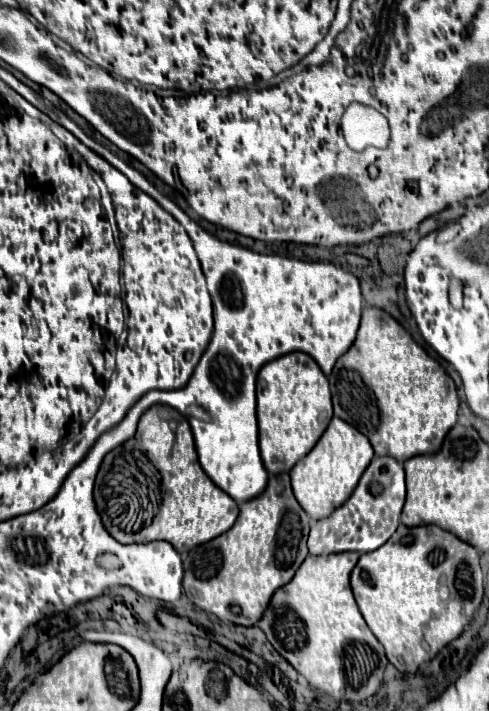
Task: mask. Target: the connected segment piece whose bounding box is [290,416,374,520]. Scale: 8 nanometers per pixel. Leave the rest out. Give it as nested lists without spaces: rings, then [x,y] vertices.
[[[334,416],[324,434],[320,436],[320,440],[316,442],[316,446],[290,470],[292,492],[298,504],[304,508],[304,512],[308,512],[312,520],[322,520],[330,516],[338,506],[342,506],[350,498],[372,456],[374,450],[368,438],[350,424],[346,424],[344,420]]]

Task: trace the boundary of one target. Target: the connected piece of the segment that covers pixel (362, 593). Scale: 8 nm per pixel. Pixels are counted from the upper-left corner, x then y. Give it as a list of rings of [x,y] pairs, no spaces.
[[[400,524],[400,528],[396,528],[390,540],[382,544],[376,552],[362,554],[350,574],[350,586],[354,592],[354,600],[368,628],[372,630],[372,634],[378,636],[378,642],[384,646],[390,664],[394,664],[400,672],[416,672],[422,662],[430,660],[446,644],[456,640],[466,626],[460,596],[454,586],[456,564],[464,560],[462,546],[466,546],[462,540],[458,540],[454,534],[438,526],[408,528]]]

